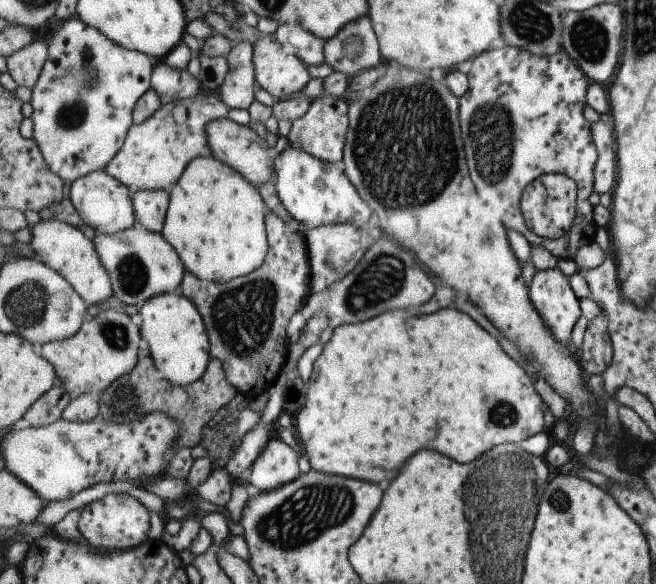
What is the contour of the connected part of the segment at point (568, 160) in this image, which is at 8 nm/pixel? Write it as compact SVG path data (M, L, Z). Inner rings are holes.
M496 42L490 51L475 58L473 68L469 72L469 81L469 91L461 98L461 124L463 124L467 162L479 198L493 210L495 218L501 220L505 230L521 232L533 247L543 246L557 259L574 261L579 251L595 242L598 229L594 206L589 202L589 196L595 190L595 168L598 167L599 150L595 145L593 126L583 114L583 108L587 105L585 101L587 88L591 86L592 79L565 50L553 56L535 56L529 50ZM550 173L569 176L577 182L578 188L578 214L575 224L567 232L566 237L555 240L545 240L535 234L527 226L521 210L522 197L527 186L537 178Z

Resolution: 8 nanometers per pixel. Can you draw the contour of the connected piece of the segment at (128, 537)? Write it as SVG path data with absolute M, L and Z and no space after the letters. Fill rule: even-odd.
M108 495L83 509L78 530L87 542L95 547L127 550L142 546L150 539L152 519L149 508L132 495Z

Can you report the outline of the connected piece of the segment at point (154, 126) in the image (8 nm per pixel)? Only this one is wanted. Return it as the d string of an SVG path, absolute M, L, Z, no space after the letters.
M203 90L191 99L177 100L163 105L154 116L131 128L125 146L104 170L121 180L131 193L163 190L170 193L190 164L198 158L215 157L207 132L215 120L229 118L229 106L220 96L209 96Z

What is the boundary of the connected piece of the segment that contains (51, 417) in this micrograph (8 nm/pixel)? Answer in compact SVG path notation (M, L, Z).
M55 386L27 412L24 419L30 427L50 426L62 419L63 412L72 400L73 396L69 396L65 386Z

